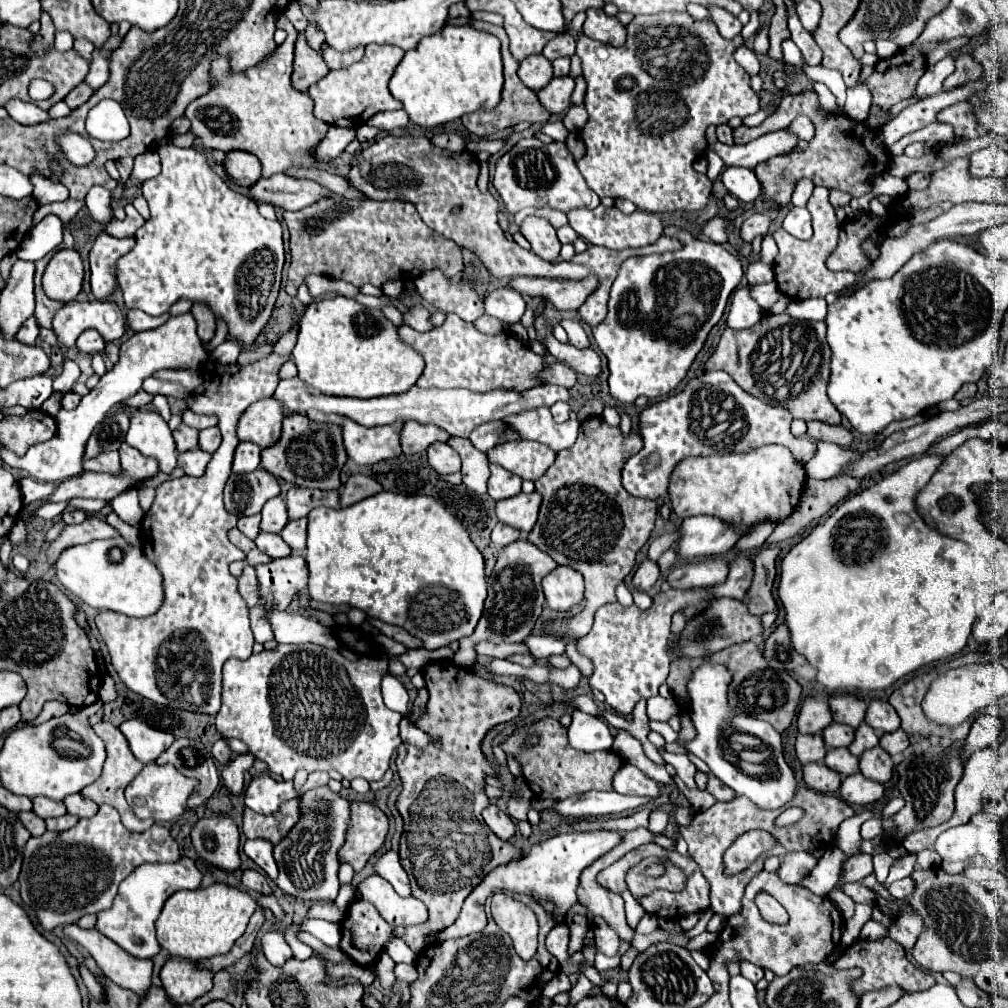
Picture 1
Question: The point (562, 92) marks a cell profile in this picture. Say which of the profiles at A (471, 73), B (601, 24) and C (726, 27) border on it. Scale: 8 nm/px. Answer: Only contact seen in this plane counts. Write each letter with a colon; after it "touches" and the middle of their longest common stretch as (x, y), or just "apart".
A: apart
B: apart
C: apart

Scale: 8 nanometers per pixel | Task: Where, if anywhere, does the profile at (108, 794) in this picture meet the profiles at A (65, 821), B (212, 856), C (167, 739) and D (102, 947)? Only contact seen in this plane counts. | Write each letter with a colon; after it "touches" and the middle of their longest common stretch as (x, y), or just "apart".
A: apart
B: apart
C: touches (129, 747)
D: apart

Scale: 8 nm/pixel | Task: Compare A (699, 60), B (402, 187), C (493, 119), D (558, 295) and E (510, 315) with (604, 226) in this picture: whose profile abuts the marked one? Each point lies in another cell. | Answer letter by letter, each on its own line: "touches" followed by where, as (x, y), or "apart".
A: touches (649, 211)
B: touches (624, 248)
C: apart
D: apart
E: apart

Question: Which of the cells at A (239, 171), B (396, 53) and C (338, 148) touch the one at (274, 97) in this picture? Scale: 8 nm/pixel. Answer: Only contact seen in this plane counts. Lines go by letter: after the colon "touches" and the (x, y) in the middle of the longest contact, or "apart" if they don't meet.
A: touches (250, 153)
B: touches (313, 111)
C: touches (320, 143)

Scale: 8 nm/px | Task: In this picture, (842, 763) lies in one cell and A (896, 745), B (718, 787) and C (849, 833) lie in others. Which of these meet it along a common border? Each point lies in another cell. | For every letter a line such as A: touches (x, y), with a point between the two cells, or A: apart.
A: apart
B: apart
C: apart

